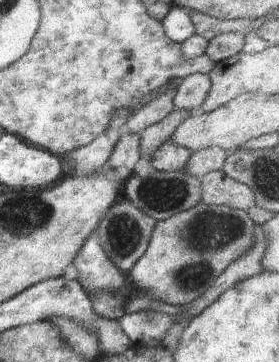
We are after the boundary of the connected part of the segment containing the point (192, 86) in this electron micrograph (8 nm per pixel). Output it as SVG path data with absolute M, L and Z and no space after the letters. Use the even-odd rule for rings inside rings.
M195 73L177 82L173 109L183 109L189 113L198 113L211 89L211 79L208 74Z

